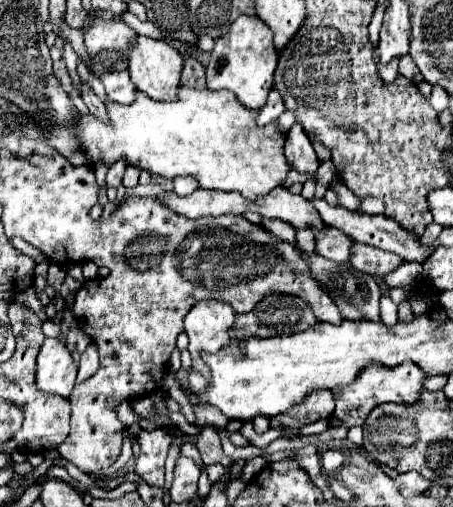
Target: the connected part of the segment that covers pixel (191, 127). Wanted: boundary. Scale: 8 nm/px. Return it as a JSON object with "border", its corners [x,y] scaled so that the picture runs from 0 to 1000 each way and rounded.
{"border":[[[393,170],[393,193],[384,201],[336,197],[305,178],[291,205],[260,205],[252,197],[238,197],[230,205],[238,213],[238,241],[181,221],[163,229],[163,268],[177,276],[181,300],[203,327],[212,327],[216,320],[243,327],[269,312],[283,327],[300,327],[331,343],[349,343],[362,351],[419,343],[437,355],[442,371],[530,379],[543,391],[587,383],[596,379],[596,371],[618,367],[631,351],[636,320],[627,312],[627,268],[618,264],[614,241],[600,241],[592,249],[565,249],[561,237],[570,221],[547,221],[547,213],[534,213],[512,181],[468,181]]]}

